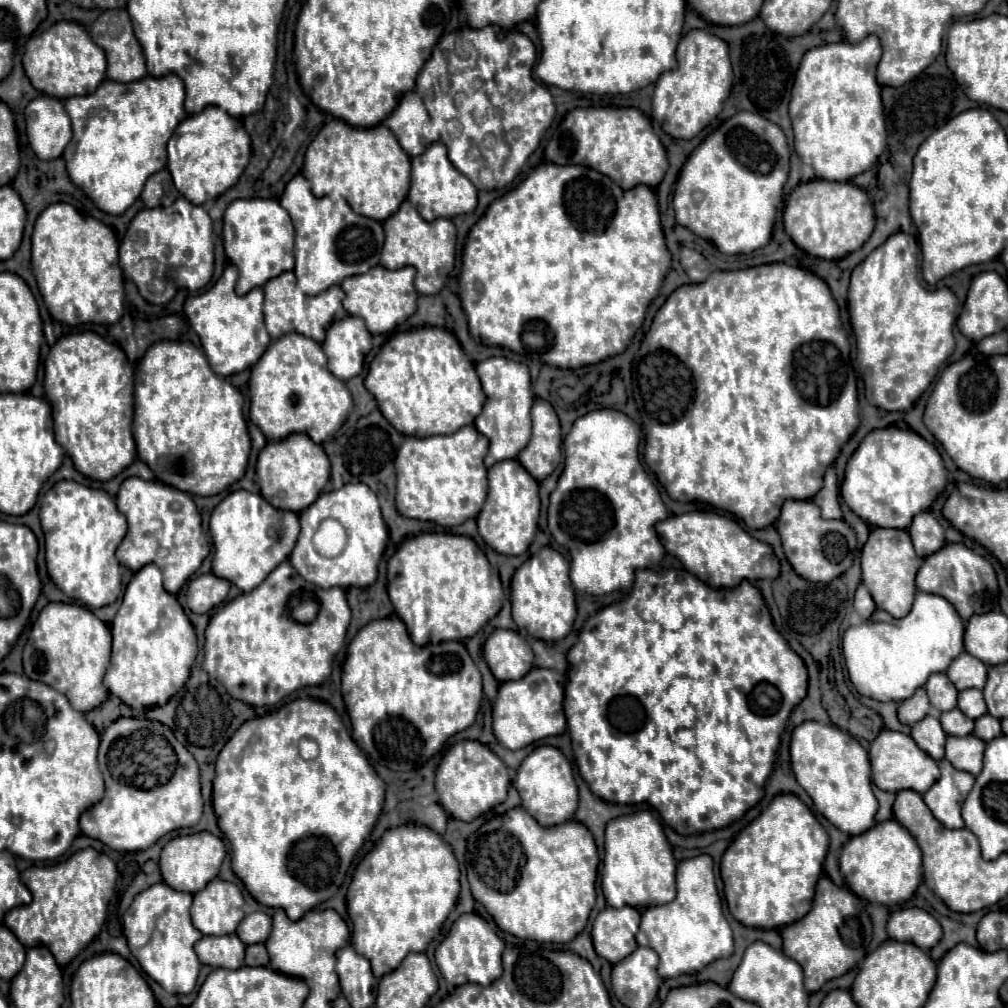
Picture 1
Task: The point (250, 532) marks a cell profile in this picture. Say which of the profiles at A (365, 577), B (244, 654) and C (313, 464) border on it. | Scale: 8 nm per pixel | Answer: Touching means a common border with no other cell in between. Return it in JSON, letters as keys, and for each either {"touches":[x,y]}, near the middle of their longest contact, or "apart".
{"A":{"touches":[297,537]},"B":{"touches":[266,577]},"C":{"touches":[272,503]}}

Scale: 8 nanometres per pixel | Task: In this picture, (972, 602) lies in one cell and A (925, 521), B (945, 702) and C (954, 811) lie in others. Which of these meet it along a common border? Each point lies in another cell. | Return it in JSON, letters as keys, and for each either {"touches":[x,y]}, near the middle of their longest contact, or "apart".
{"A":{"touches":[935,551]},"B":"apart","C":"apart"}

